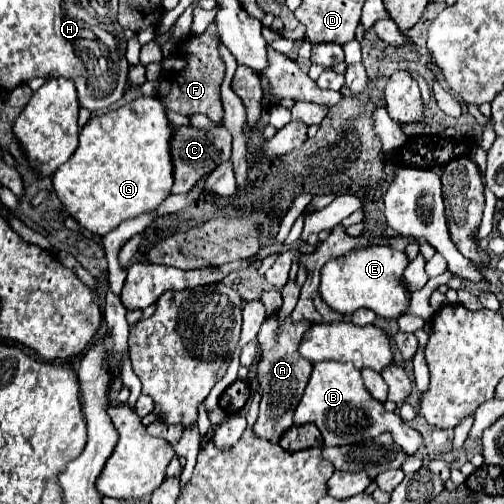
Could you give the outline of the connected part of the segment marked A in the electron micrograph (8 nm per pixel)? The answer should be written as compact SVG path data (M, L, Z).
M277 317L275 319L265 319L259 331L259 343L261 343L261 359L257 365L257 379L259 385L263 389L263 397L261 397L261 409L259 409L259 417L253 425L253 433L261 439L271 441L273 445L279 443L281 435L293 427L293 413L295 413L295 405L299 403L305 385L309 381L309 373L313 369L313 363L309 363L307 359L303 359L297 353L297 345L303 337L303 333L311 327L309 321L301 321L295 323L291 319L287 319L285 327L281 329L281 333L277 335Z

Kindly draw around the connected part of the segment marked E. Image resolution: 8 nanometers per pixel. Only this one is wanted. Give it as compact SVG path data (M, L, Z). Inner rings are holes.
M367 245L355 247L343 257L331 259L321 269L321 299L337 313L351 315L359 307L375 311L379 317L399 317L409 305L409 291L403 285L403 271L407 267L407 255L403 251L391 249L387 245Z

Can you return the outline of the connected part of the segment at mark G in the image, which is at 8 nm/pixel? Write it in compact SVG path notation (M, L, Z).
M139 97L91 119L79 133L79 147L53 175L53 191L85 229L107 235L119 223L155 211L175 183L171 161L173 129L155 97Z

